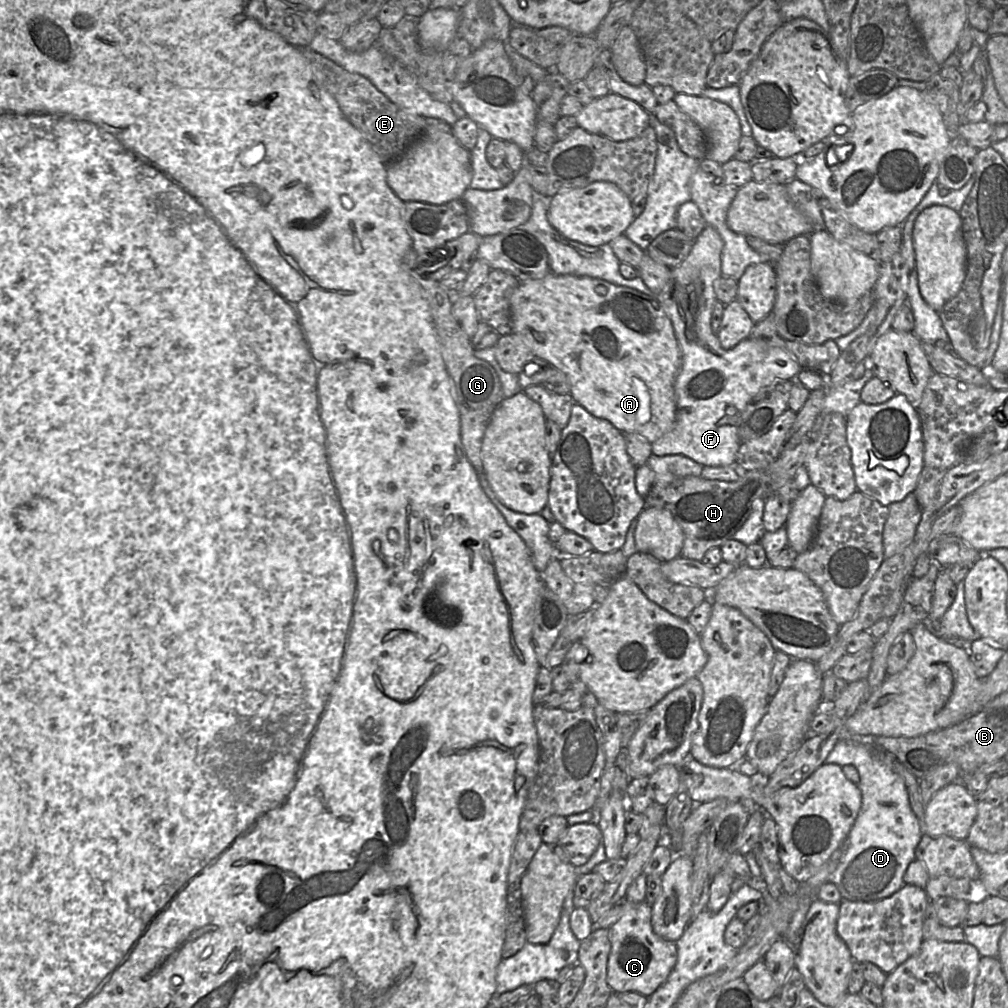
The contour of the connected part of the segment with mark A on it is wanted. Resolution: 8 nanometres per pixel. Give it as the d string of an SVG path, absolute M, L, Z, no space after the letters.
M549 272L540 279L526 280L518 284L510 298L512 314L512 333L520 335L534 356L546 360L550 366L563 372L570 383L570 394L574 401L590 414L612 423L622 433L637 433L651 444L669 432L676 418L675 380L682 363L682 352L673 325L655 295L646 295L635 289L618 286L599 278L575 275L556 275Z

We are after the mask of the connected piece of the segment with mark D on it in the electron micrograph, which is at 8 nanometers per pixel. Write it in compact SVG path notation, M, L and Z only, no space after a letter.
M850 735L848 737L842 738L835 744L834 748L831 750L831 752L829 753L829 755L827 756L824 762L827 764L834 763L841 767L845 765L853 765L858 770L859 777L860 777L858 787L861 790L861 794L862 794L861 810L845 842L840 847L841 856L838 861L838 865L835 871L831 874L829 879L829 882L834 884L837 887L842 900L872 902L876 900L881 900L883 898L887 898L892 894L894 894L895 892L897 892L899 889L901 889L902 886L905 885L905 883L903 882L903 876L905 874L905 871L909 866L909 864L915 860L915 849L919 844L922 835L924 834L922 830L922 823L920 823L920 821L915 816L915 814L913 813L910 807L909 795L903 779L896 772L894 772L886 763L882 761L881 757L877 752L884 751L884 750L880 750L878 747L875 746L874 738L875 736L865 736L865 735Z

